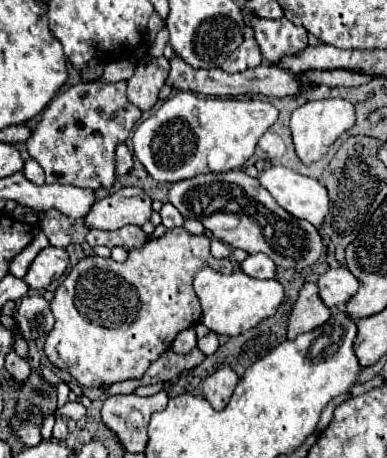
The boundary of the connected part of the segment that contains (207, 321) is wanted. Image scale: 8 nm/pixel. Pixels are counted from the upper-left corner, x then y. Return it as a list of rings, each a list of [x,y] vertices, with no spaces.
[[[203,266],[193,280],[195,294],[201,302],[203,316],[201,322],[215,334],[227,334],[227,336],[239,336],[241,332],[251,330],[261,320],[273,316],[283,302],[283,286],[277,280],[257,280],[241,270],[233,274],[221,274],[209,266]]]

